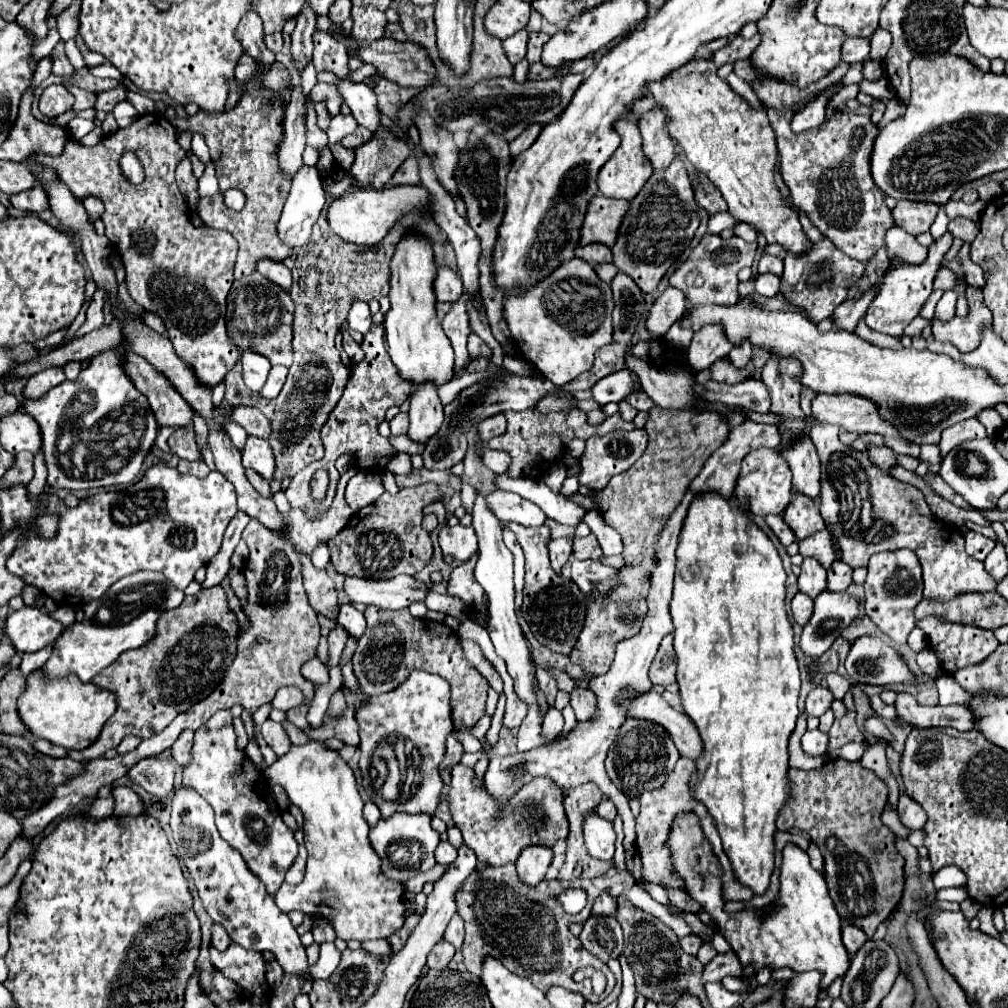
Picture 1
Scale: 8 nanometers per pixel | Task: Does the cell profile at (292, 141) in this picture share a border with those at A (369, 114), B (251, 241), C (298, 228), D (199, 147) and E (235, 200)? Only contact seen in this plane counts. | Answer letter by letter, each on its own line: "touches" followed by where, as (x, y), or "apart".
A: apart
B: touches (278, 147)
C: touches (296, 171)
D: apart
E: apart

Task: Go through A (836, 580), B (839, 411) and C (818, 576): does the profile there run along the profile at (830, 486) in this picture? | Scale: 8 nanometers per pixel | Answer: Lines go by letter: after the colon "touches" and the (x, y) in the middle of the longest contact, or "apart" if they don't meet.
A: touches (846, 563)
B: touches (830, 423)
C: apart

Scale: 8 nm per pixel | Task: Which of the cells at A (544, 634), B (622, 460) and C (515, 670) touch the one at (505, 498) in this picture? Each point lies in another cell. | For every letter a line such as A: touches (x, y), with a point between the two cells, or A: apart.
A: touches (523, 524)
B: apart
C: touches (490, 509)

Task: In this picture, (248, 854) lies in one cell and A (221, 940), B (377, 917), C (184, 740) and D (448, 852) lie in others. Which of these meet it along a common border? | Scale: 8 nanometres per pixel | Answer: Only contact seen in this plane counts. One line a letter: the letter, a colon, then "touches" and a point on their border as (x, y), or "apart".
A: apart
B: touches (266, 779)
C: touches (191, 749)
D: apart

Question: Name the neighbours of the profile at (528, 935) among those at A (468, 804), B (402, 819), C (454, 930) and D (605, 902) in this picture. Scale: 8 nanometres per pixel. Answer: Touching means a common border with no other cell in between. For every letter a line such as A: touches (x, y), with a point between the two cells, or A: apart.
A: touches (502, 865)
B: apart
C: touches (463, 928)
D: touches (598, 895)

